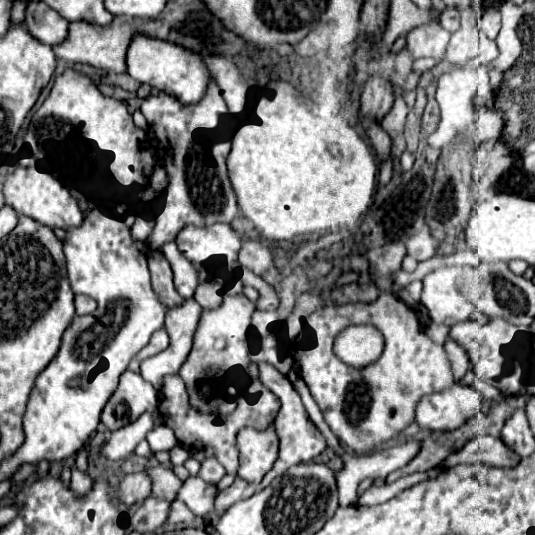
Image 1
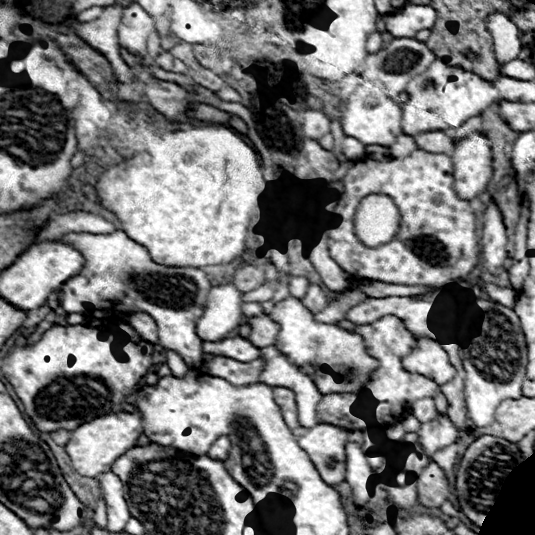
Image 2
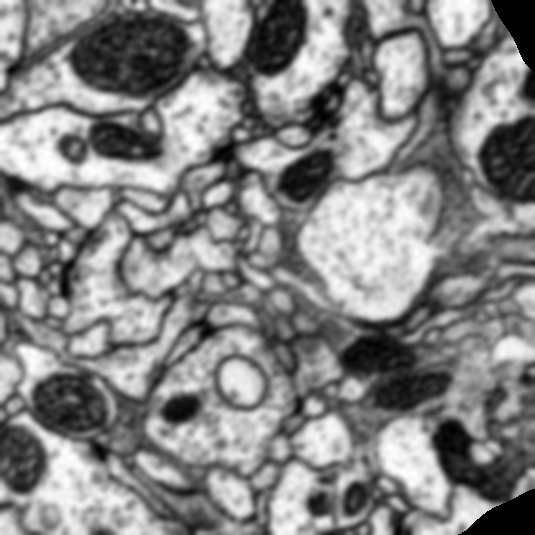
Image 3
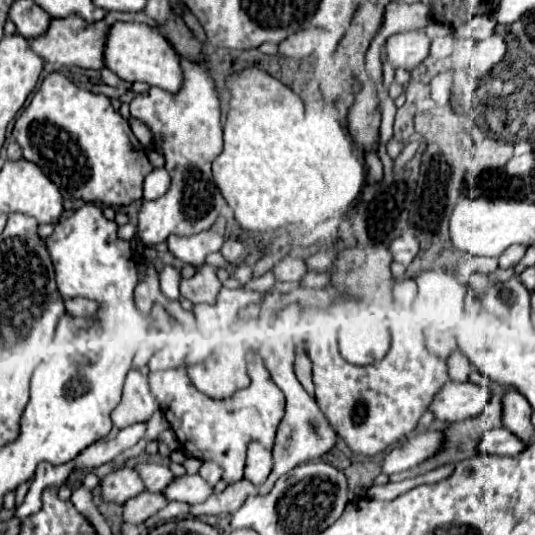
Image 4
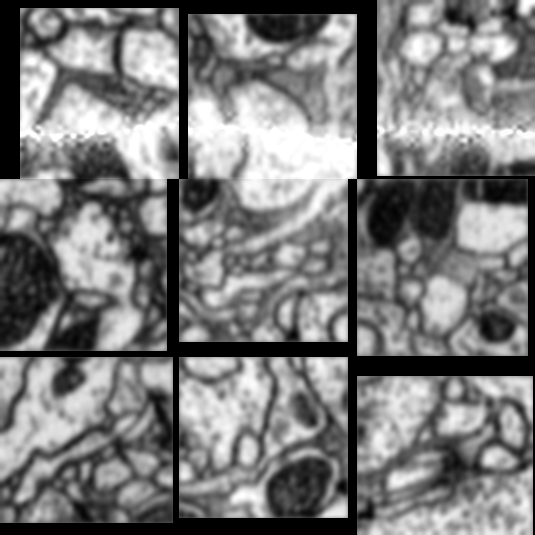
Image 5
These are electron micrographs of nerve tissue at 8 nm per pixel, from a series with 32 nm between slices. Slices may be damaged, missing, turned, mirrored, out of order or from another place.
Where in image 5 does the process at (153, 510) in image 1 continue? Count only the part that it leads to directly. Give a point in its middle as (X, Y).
(133, 493)

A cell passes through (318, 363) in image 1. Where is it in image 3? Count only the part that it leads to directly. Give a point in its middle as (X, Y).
(185, 416)

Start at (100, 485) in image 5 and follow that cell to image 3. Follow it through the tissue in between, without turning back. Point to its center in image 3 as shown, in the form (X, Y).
(4, 235)

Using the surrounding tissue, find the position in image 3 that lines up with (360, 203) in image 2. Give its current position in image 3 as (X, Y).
(264, 380)

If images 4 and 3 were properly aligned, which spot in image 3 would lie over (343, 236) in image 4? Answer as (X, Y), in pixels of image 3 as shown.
(333, 326)

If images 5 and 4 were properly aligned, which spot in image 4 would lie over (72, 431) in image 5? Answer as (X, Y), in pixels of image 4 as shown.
(77, 443)

